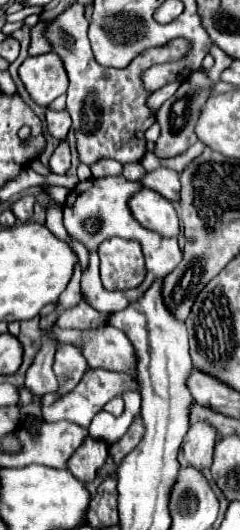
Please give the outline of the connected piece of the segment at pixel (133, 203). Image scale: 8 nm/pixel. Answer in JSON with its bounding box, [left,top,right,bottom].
[128,188,178,236]

